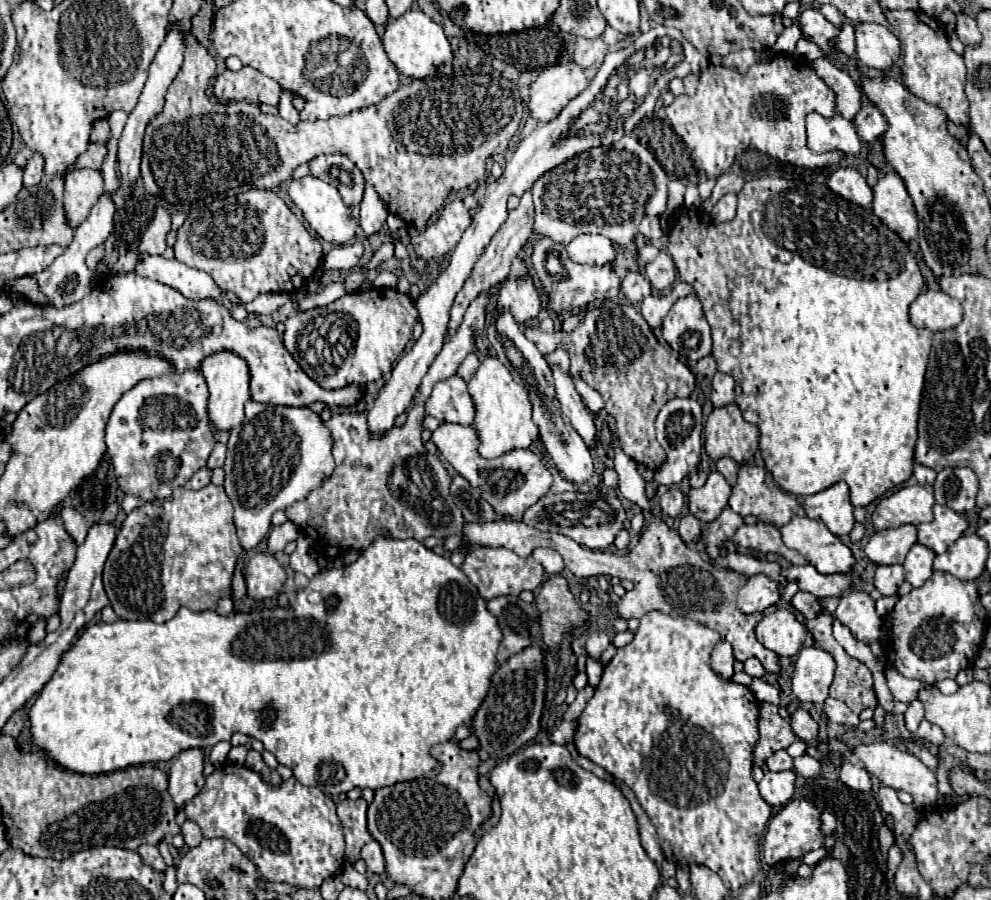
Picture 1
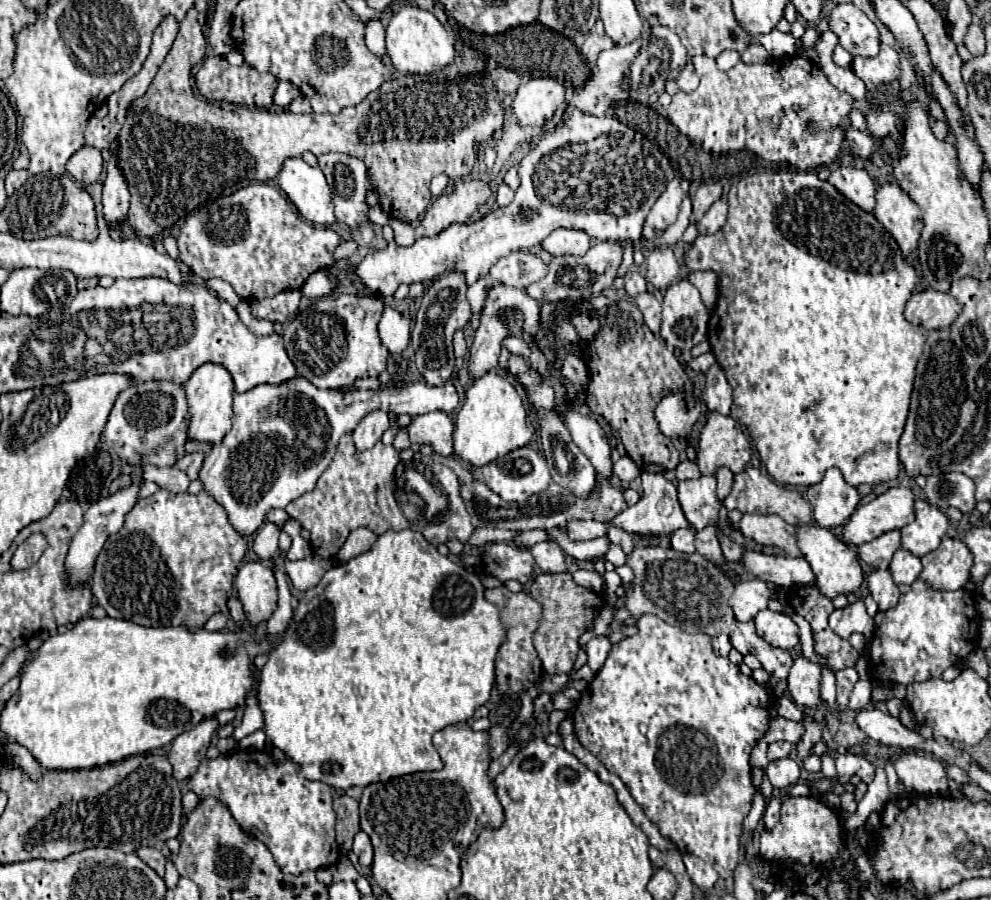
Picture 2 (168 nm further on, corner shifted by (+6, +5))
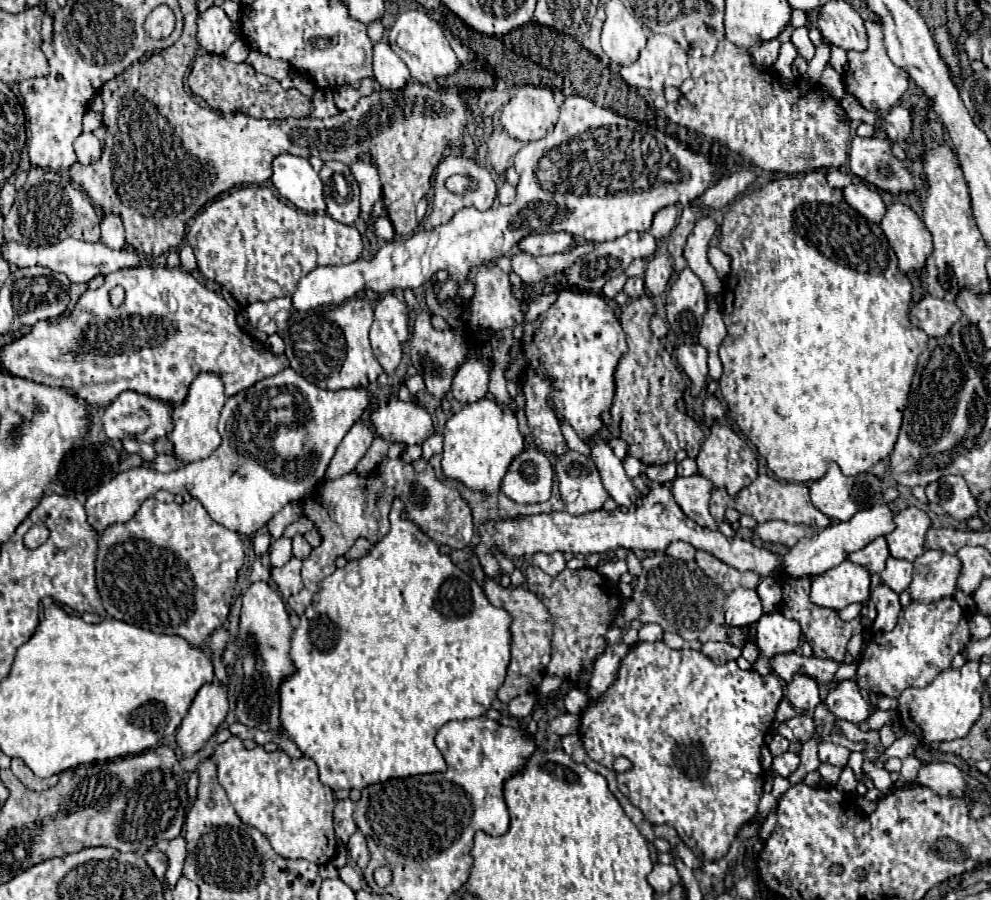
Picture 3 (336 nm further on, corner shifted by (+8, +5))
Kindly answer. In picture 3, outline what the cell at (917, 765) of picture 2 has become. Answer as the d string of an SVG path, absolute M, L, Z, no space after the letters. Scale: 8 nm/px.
M928 763L918 773L918 783L930 787L938 795L948 797L964 797L968 787L960 773L960 769L952 763Z

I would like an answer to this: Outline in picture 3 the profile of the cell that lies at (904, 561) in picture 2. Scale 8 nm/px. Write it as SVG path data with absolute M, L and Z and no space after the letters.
M890 557L886 561L886 569L880 573L880 581L886 587L890 587L892 591L902 593L904 589L908 589L910 581L912 581L912 563Z

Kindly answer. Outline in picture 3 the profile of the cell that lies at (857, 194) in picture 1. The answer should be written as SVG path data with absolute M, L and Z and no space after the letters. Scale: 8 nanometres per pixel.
M852 183L850 187L844 189L844 199L846 203L860 211L870 223L880 223L886 211L886 205L876 189L870 189L866 183Z

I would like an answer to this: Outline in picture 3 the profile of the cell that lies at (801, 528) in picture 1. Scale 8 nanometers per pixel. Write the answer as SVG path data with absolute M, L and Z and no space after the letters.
M842 561L838 567L824 575L812 577L810 599L818 607L840 611L850 603L864 603L870 597L870 573L850 561Z

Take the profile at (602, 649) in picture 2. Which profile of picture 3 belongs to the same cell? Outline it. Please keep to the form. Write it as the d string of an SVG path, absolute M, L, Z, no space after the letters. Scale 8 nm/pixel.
M608 645L604 655L596 659L594 673L590 679L590 687L586 691L590 703L596 703L608 691L608 687L616 681L620 663L630 649L632 649L630 645Z

